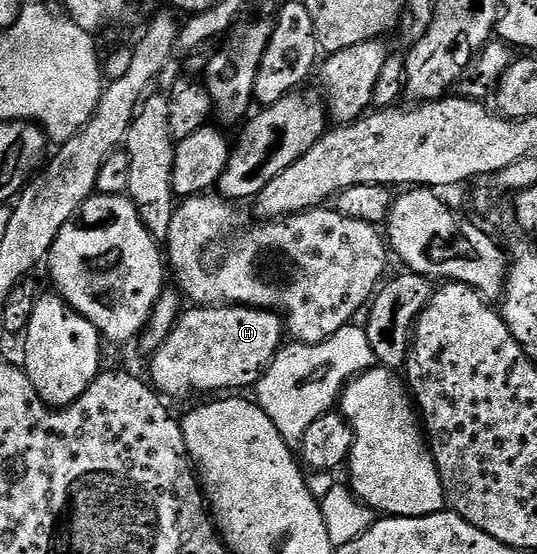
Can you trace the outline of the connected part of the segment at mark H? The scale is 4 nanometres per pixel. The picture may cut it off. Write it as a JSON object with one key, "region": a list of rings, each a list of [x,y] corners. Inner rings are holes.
{"region":[[[196,305],[191,309],[185,310],[177,319],[174,329],[166,337],[166,341],[162,341],[162,345],[157,351],[151,352],[150,359],[152,359],[152,379],[150,383],[153,388],[161,396],[169,397],[168,395],[180,395],[183,391],[220,391],[216,393],[236,393],[239,387],[251,388],[253,385],[260,382],[260,376],[272,363],[272,358],[276,356],[277,351],[280,350],[282,344],[286,339],[286,328],[281,316],[277,315],[275,311],[264,311],[261,307],[248,307],[241,305]]]}

